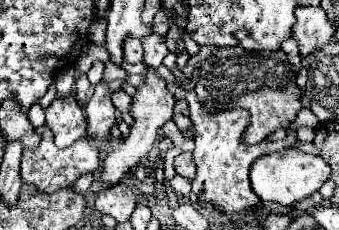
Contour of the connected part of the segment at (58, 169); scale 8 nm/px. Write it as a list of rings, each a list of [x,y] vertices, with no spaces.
[[[40,126],[36,130],[40,134],[40,144],[34,150],[24,150],[22,162],[20,162],[20,178],[24,184],[36,186],[44,194],[52,194],[60,188],[72,186],[82,174],[90,174],[96,168],[100,168],[100,156],[92,144],[88,144],[88,138],[82,138],[74,142],[70,148],[56,148],[52,140],[52,132],[46,126]]]

